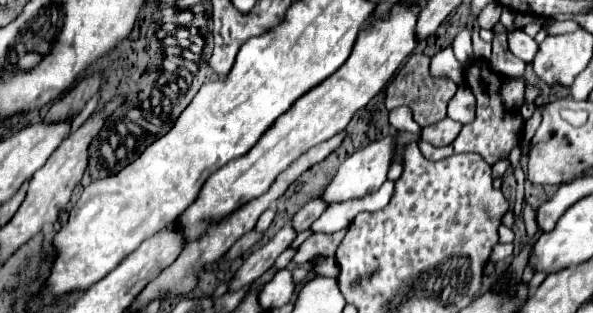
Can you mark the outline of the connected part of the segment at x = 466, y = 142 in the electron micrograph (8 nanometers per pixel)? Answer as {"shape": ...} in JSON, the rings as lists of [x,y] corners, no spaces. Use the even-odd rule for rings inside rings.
{"shape":[[[480,58],[472,60],[472,64],[470,64],[468,70],[466,70],[466,82],[468,82],[468,86],[472,88],[472,92],[474,92],[474,96],[476,96],[476,100],[478,100],[476,120],[470,122],[470,124],[466,124],[466,126],[462,128],[462,132],[458,134],[458,138],[456,138],[452,144],[444,146],[444,148],[436,148],[436,146],[432,146],[432,144],[428,144],[428,142],[420,142],[418,146],[420,146],[422,154],[424,154],[424,158],[428,158],[428,160],[432,160],[432,162],[444,160],[446,156],[454,156],[454,154],[462,154],[462,152],[478,152],[478,154],[484,156],[484,160],[486,160],[488,164],[496,164],[498,160],[508,158],[510,152],[512,152],[512,148],[518,146],[520,136],[522,136],[522,132],[524,132],[524,118],[522,118],[520,112],[506,110],[504,100],[502,100],[502,96],[500,96],[500,88],[504,86],[506,78],[504,78],[502,74],[496,74],[496,72],[488,66],[486,60],[480,60]]]}

